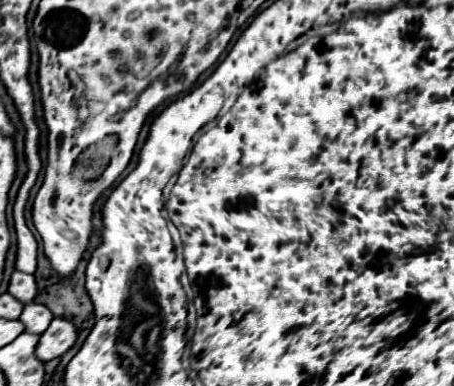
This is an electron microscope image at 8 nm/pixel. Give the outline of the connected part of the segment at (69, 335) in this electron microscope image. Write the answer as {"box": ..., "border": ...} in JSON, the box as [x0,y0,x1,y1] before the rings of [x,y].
{"box":[36,318,78,362],"border":[[[54,318],[50,328],[40,336],[40,342],[36,346],[36,356],[42,362],[60,358],[64,352],[68,352],[74,346],[76,338],[78,338],[78,332],[70,320]]]}

